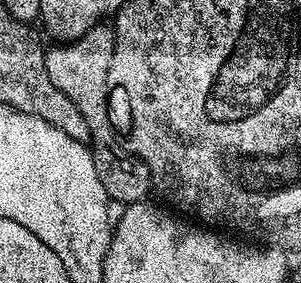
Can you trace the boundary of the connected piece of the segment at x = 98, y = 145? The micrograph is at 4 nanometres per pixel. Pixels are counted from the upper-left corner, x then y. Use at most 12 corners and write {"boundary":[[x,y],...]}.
{"boundary":[[100,26],[45,52],[49,82],[87,119],[97,174],[115,132],[107,75],[115,29]]}

